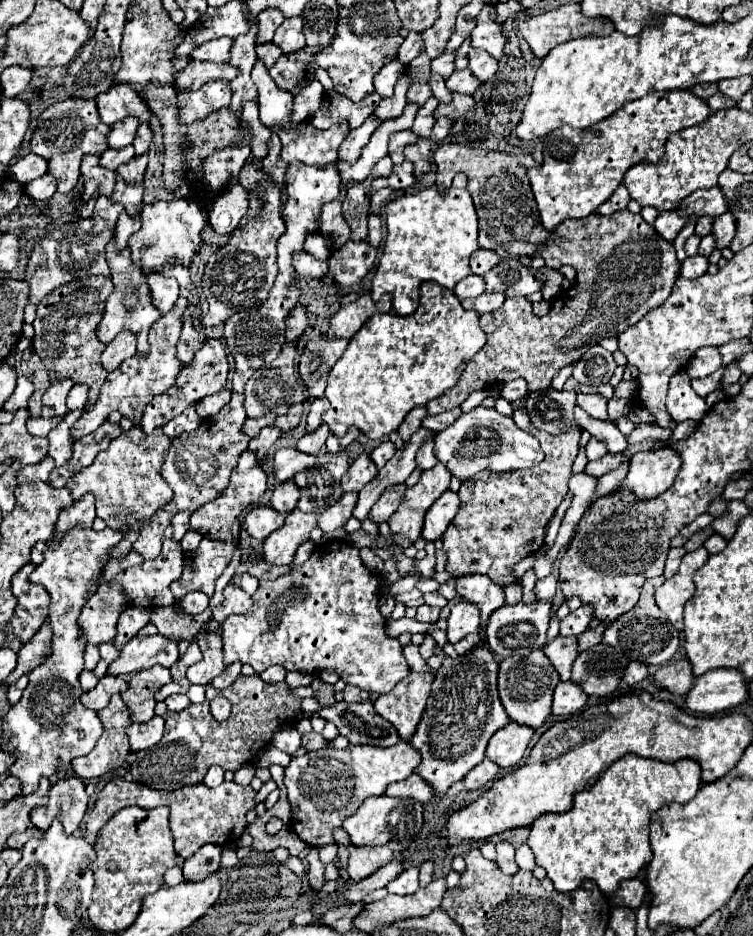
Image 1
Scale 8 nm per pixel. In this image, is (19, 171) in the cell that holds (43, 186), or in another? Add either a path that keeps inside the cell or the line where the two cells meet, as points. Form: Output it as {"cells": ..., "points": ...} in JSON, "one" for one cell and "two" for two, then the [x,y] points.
{"cells":"two","points":[[23,186],[26,183],[29,183],[30,181],[37,179],[38,177],[43,177],[47,172]]}

